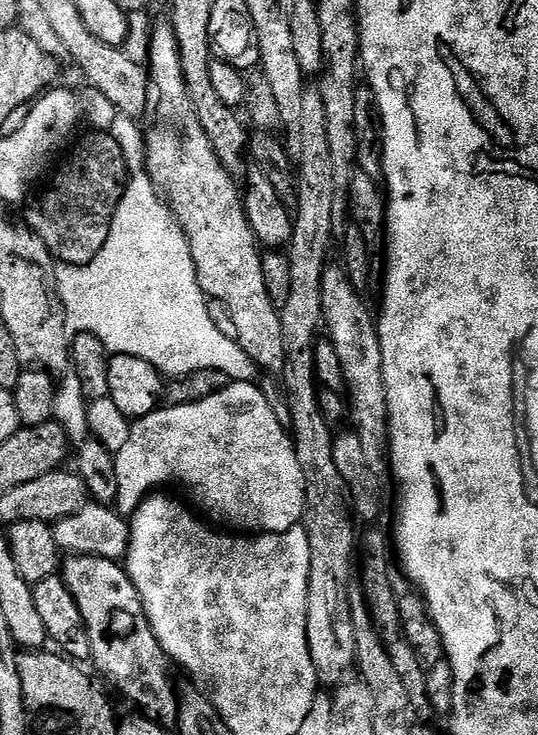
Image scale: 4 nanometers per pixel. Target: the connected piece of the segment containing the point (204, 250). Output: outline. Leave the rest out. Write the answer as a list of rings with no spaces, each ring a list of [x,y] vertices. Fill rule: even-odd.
[[[157,23],[153,27],[146,68],[150,73],[150,84],[155,95],[156,92],[160,95],[160,105],[156,108],[157,114],[160,115],[160,121],[146,132],[148,154],[146,171],[152,177],[152,183],[170,201],[172,213],[176,215],[176,220],[179,221],[190,242],[190,252],[194,258],[198,282],[202,286],[205,296],[209,301],[216,303],[217,300],[228,311],[228,316],[232,319],[233,329],[231,328],[231,331],[234,333],[236,343],[253,360],[257,369],[264,371],[265,368],[268,372],[283,373],[282,322],[275,302],[266,292],[262,272],[262,248],[256,243],[254,230],[250,230],[250,222],[244,213],[241,189],[227,166],[221,162],[206,130],[202,130],[202,122],[198,122],[196,112],[192,108],[192,99],[188,97],[186,88],[186,78],[182,74],[182,58],[178,50],[178,38],[175,37],[175,30],[172,29],[171,23]]]

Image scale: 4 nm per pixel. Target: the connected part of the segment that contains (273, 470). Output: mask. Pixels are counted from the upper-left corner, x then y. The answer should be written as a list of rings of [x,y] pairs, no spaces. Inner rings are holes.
[[[230,382],[221,389],[220,392],[213,392],[209,397],[202,398],[193,404],[161,406],[148,416],[143,416],[141,420],[135,421],[130,430],[130,438],[126,441],[126,446],[115,453],[116,470],[118,478],[118,494],[114,503],[115,511],[121,516],[128,518],[136,511],[137,506],[153,495],[163,484],[181,484],[184,488],[192,491],[192,496],[209,512],[212,516],[217,516],[220,520],[225,520],[228,524],[233,524],[233,529],[247,530],[252,534],[263,534],[266,532],[285,532],[297,527],[304,518],[304,499],[306,498],[306,486],[302,478],[302,466],[298,466],[298,454],[296,445],[292,443],[289,429],[282,422],[278,422],[278,414],[270,406],[270,402],[264,396],[263,387],[252,382]]]

